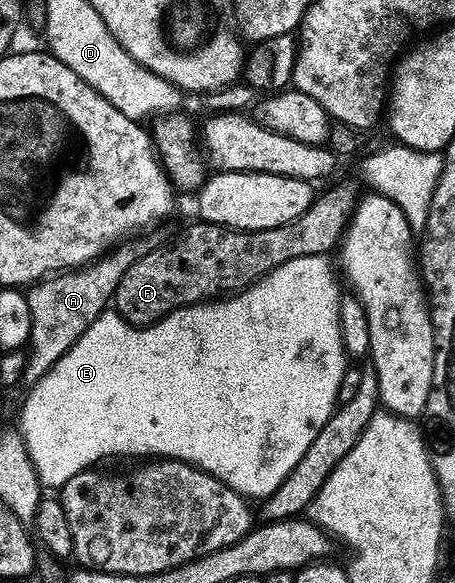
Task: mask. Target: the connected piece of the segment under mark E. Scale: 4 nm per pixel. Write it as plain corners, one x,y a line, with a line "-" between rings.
327,256
297,258
293,262
281,266
275,272
268,272
262,280
250,285
246,290
232,295
230,298
219,298
214,302
192,304
188,307
180,308
179,311
172,312
170,316
166,316
163,320
160,320
159,323
151,325
150,328
136,328
134,324
128,324
127,321
118,314
104,314
100,320
93,322
93,326
89,326
89,330
85,330
83,337
75,343
73,350
69,350
69,354
65,354
65,358
61,358
61,362
57,362
57,366
53,371
51,371
48,376
43,377
38,384
30,389
31,397
28,398
27,405
23,408
23,428
21,428
21,435
26,441
28,454
31,456
32,464
36,468
36,473
40,478
41,484
48,489
51,487
55,488
55,490
62,490
77,474
99,466
99,463
101,463
106,456
147,456
143,458
166,458
168,460
182,460
185,464
193,464
195,467
201,469
202,472
216,476
221,482
225,482
230,488
237,490
244,498
250,498
252,501
259,500
259,502
263,502
274,495
279,487
290,478
295,467
305,458
306,452
314,445
315,439
321,434
323,427
335,416
337,405
339,404
338,390
341,389
342,376
346,374
349,367
347,352
343,349
343,320
339,317
339,284
335,281
335,272
331,269
329,261
330,259
328,259

